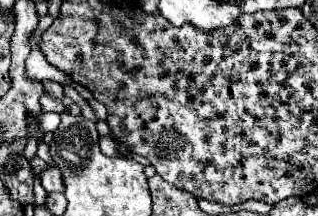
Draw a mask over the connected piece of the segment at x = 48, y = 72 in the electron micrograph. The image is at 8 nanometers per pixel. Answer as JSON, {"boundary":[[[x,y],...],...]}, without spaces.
{"boundary":[[[33,42],[33,50],[31,50],[29,58],[27,58],[27,74],[31,78],[37,78],[37,80],[49,78],[49,80],[55,80],[55,82],[61,82],[61,84],[65,84],[65,82],[71,84],[71,78],[67,74],[61,74],[59,70],[49,66],[49,62],[41,54],[41,50],[35,46],[35,42]]]}

